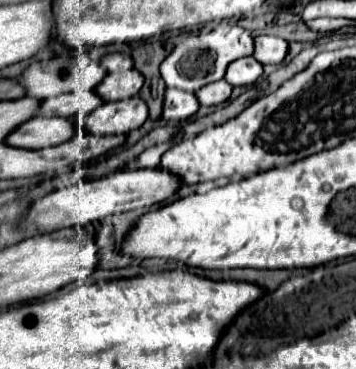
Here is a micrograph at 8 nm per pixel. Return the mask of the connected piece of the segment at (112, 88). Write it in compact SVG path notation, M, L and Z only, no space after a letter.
M125 70L117 74L107 74L107 78L97 86L97 96L101 96L105 102L125 100L139 94L143 84L143 76L137 70Z

